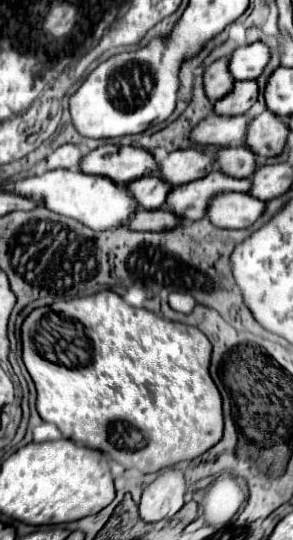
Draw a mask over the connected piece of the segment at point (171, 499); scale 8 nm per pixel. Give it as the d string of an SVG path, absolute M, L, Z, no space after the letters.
M165 471L145 491L139 503L141 519L147 523L163 521L173 517L183 507L185 479L181 471Z

